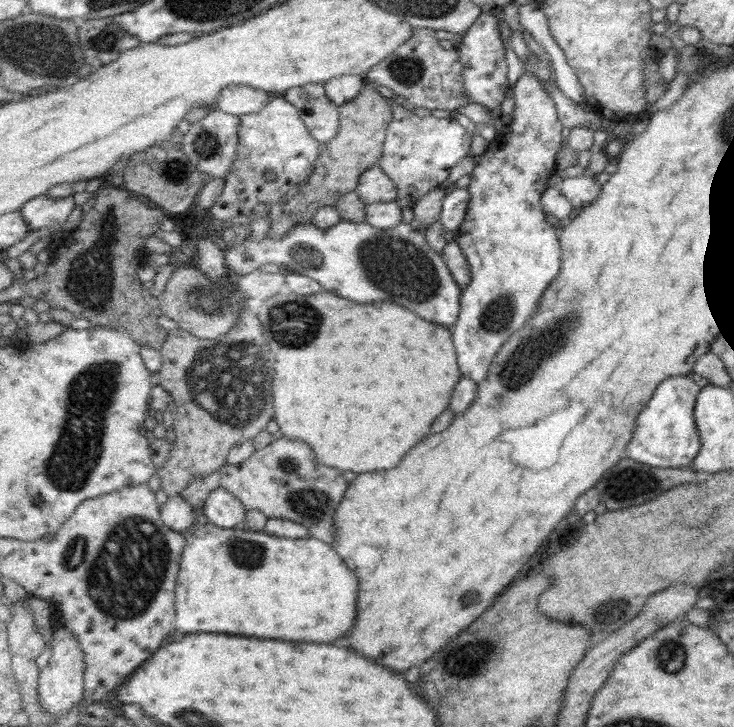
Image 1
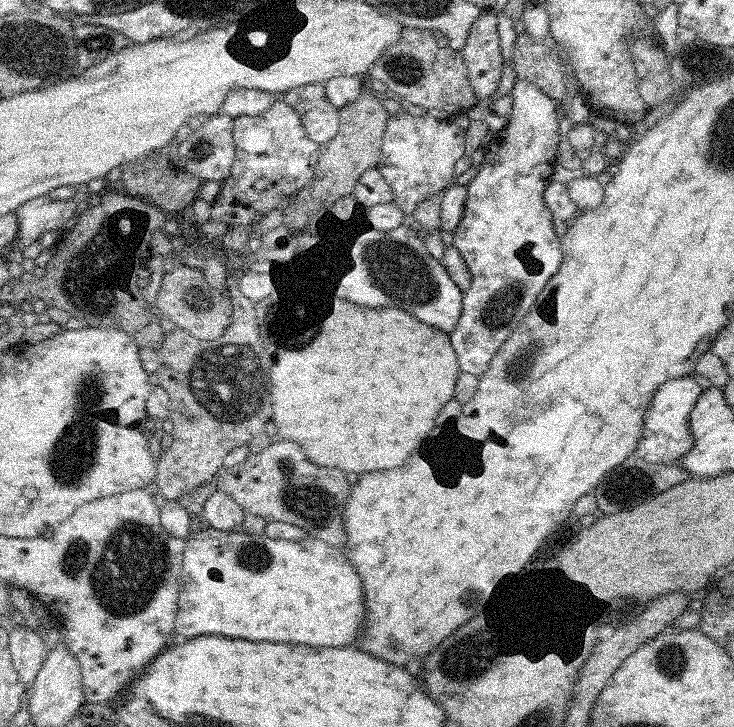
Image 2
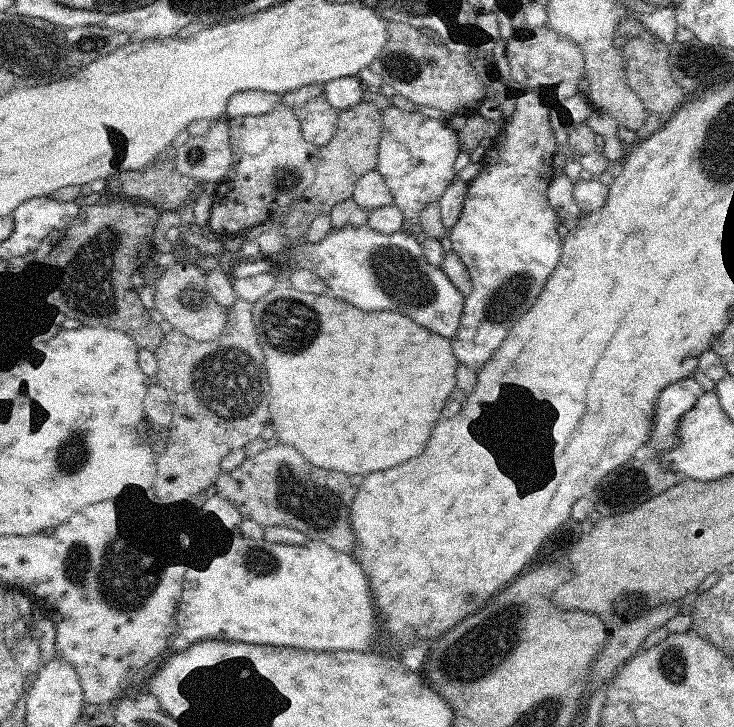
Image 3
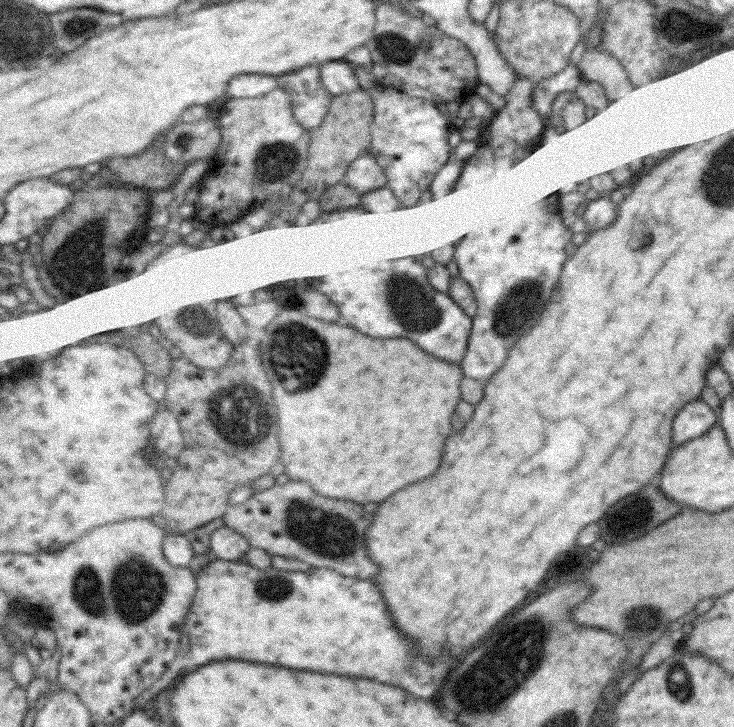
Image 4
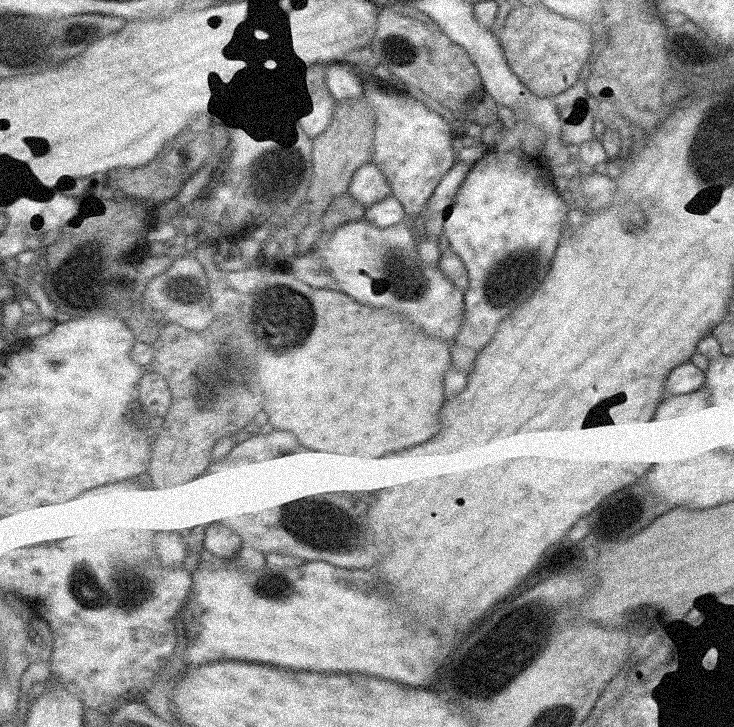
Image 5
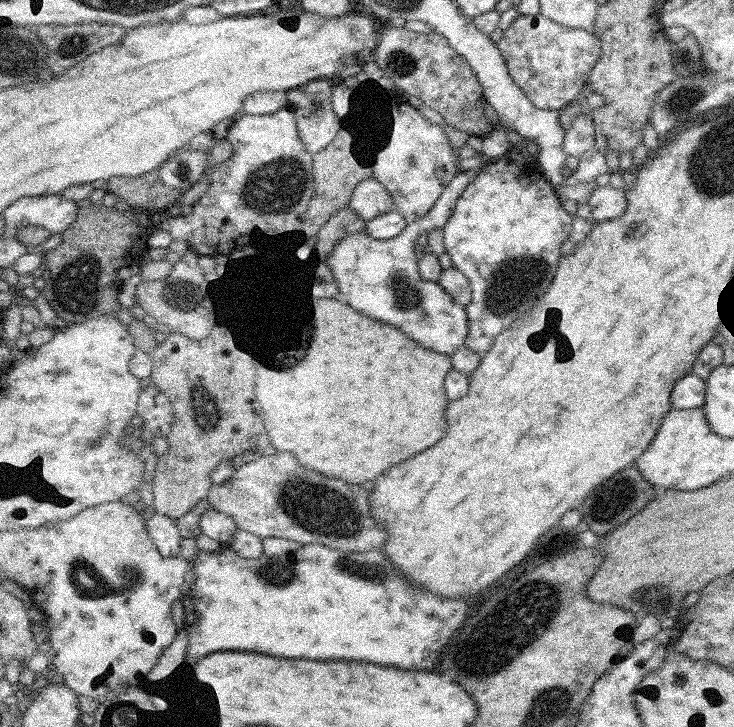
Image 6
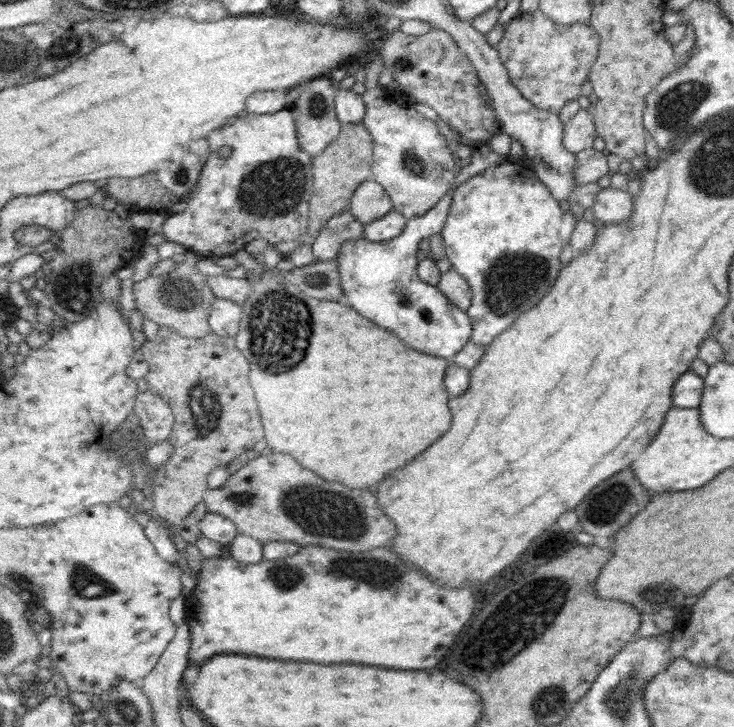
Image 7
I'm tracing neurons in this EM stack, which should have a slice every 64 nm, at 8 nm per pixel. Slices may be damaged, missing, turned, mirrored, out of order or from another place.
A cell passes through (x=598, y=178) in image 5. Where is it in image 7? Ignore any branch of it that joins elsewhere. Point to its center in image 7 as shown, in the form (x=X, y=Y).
(x=610, y=207)

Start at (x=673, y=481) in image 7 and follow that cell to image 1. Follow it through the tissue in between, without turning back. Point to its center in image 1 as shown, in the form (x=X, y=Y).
(x=731, y=436)

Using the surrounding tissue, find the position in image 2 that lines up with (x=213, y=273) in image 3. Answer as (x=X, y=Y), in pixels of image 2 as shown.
(x=213, y=273)

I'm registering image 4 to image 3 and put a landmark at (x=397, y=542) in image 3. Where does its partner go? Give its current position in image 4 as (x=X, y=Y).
(x=406, y=568)

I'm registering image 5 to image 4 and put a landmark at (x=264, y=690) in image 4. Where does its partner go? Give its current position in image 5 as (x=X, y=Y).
(x=261, y=688)

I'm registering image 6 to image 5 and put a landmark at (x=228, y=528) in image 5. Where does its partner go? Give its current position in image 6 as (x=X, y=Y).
(x=225, y=508)

